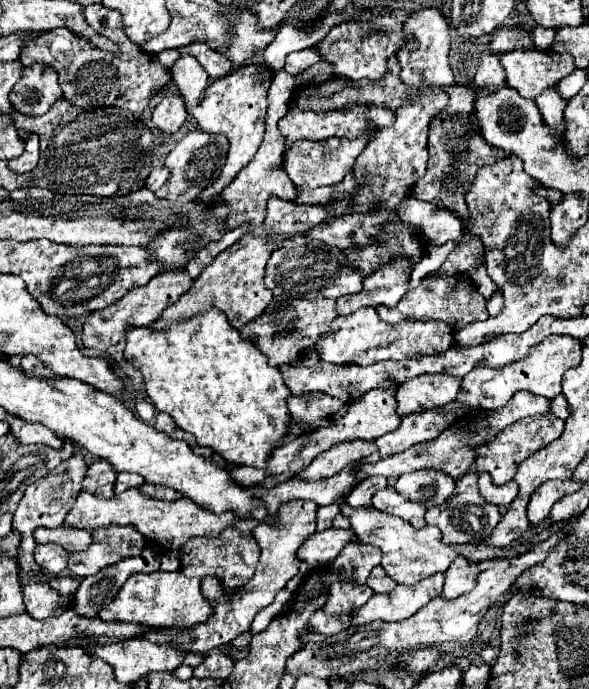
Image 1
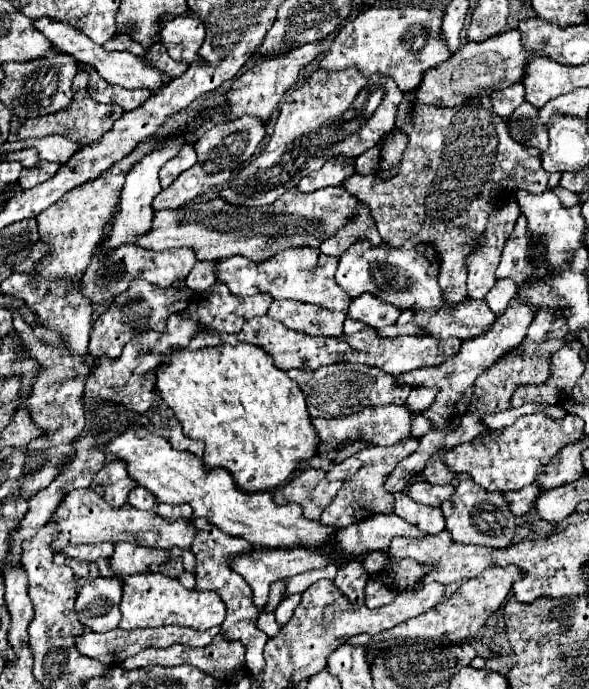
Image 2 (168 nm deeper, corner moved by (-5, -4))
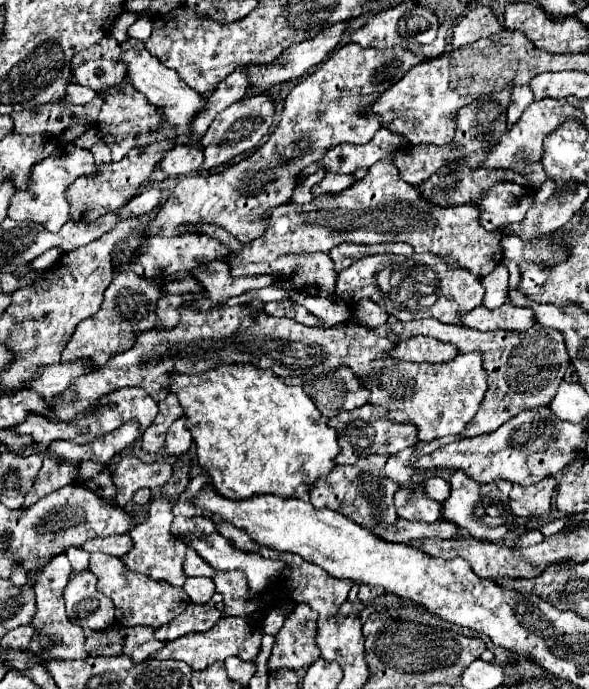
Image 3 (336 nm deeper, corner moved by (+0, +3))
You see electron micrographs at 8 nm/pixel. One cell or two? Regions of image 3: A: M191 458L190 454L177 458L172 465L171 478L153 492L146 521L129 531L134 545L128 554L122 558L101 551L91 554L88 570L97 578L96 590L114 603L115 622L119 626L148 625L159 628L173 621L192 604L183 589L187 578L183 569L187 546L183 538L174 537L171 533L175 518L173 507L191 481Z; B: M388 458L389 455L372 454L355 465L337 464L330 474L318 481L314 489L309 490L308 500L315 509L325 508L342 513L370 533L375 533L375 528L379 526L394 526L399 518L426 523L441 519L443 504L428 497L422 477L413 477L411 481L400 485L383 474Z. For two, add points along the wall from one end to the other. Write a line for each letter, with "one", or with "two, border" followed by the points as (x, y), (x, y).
A: two, border (121, 558), (128, 568), (142, 572), (156, 580), (166, 580), (173, 586), (182, 587)
B: two, border (400, 485), (393, 496), (394, 508), (399, 517)

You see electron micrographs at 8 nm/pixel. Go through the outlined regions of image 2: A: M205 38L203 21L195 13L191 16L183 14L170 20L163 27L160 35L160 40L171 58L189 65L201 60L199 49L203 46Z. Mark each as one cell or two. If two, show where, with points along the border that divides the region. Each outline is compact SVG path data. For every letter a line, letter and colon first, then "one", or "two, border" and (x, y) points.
A: one

